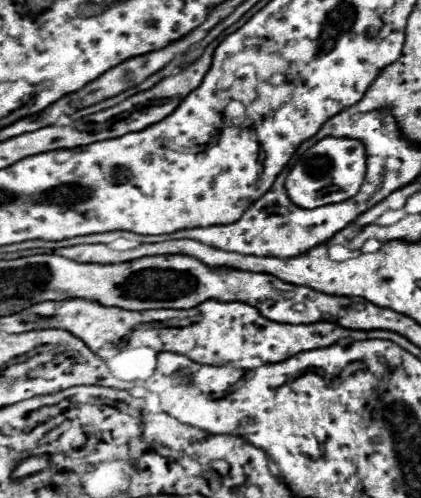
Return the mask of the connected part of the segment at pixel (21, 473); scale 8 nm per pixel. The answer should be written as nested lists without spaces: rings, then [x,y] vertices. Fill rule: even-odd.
[[[38,454],[38,456],[28,456],[18,462],[18,466],[12,470],[12,480],[22,480],[26,476],[38,474],[50,466],[50,454]]]

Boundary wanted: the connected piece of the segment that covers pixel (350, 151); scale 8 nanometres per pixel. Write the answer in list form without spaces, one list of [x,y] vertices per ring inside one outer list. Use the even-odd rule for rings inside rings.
[[[324,138],[304,152],[286,178],[286,192],[300,208],[318,208],[350,200],[360,190],[366,176],[366,148],[352,138]]]

